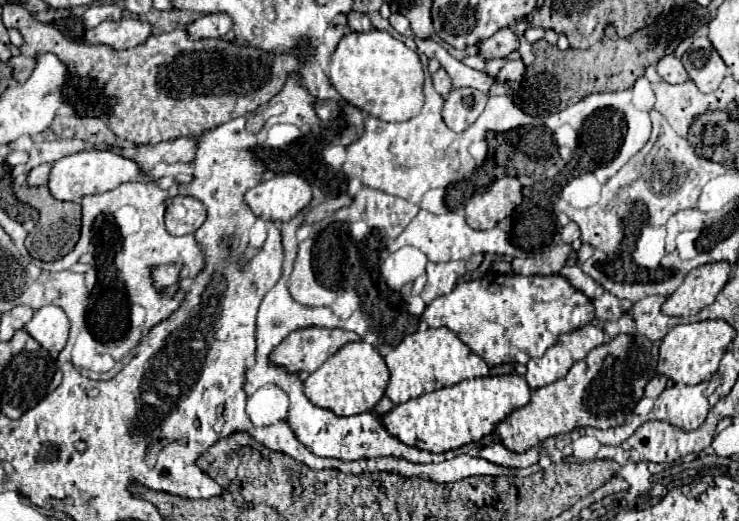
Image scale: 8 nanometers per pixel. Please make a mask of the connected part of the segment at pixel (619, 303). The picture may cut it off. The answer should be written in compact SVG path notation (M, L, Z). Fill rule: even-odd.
M602 291L594 301L594 309L600 323L606 323L606 321L616 321L624 313L628 313L632 309L632 303L626 299L618 299L608 291Z

